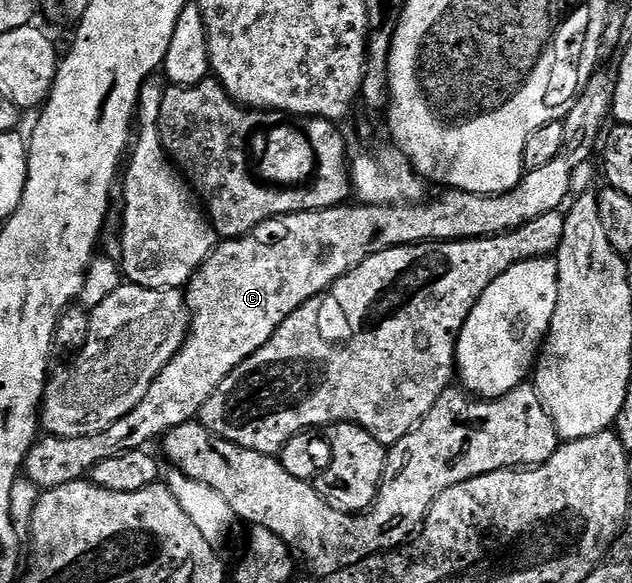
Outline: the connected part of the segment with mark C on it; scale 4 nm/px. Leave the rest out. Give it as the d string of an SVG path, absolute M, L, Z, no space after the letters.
M597 72L592 75L584 87L582 87L580 95L576 97L572 107L568 109L568 115L562 119L564 124L564 147L562 152L558 152L558 156L554 156L554 160L550 160L550 164L546 164L544 170L530 170L521 178L519 184L507 194L471 194L465 190L448 190L445 193L445 198L438 202L432 203L430 206L425 204L401 204L399 206L366 206L363 204L345 204L343 206L335 206L333 210L311 210L310 212L298 212L297 214L283 214L277 218L266 220L250 234L244 235L242 238L229 238L221 241L213 250L212 255L196 269L196 275L188 281L186 289L183 291L185 302L188 303L188 316L190 325L188 328L188 339L184 342L184 347L174 356L174 360L170 360L170 364L166 368L162 368L162 372L154 380L154 384L150 384L150 392L146 392L146 396L142 396L142 404L138 404L138 408L134 408L134 412L130 412L126 416L122 416L122 420L118 420L110 428L106 428L100 434L94 436L82 436L81 438L54 438L51 436L41 437L30 448L30 452L26 456L22 467L23 477L33 483L40 492L53 490L62 484L70 484L71 482L81 481L85 476L91 475L92 469L98 464L102 464L102 460L113 458L119 454L125 454L131 450L143 450L155 440L163 439L165 434L168 434L174 428L178 428L182 424L193 421L199 415L200 410L206 404L206 400L210 400L210 396L214 396L214 392L218 388L218 384L222 384L222 380L226 380L226 376L230 376L230 372L234 372L234 368L238 368L238 364L242 364L250 356L254 356L254 352L258 352L270 340L270 336L274 336L274 332L281 324L288 319L302 304L306 304L311 298L320 298L327 291L328 287L333 282L337 282L342 276L346 276L354 268L358 268L358 264L362 264L362 260L366 260L371 254L377 254L383 250L388 250L391 246L415 246L417 242L466 242L470 238L494 238L498 234L509 234L511 230L522 228L526 224L530 224L530 220L538 220L538 216L546 216L546 212L554 212L560 210L561 207L569 201L571 190L571 177L574 175L574 168L578 168L578 164L589 161L593 156L592 153L597 153L598 143L601 141L602 135L605 133L606 125L604 121L609 121L612 113L612 101L614 100L614 92L616 91L616 83L613 75L610 73L603 74Z

